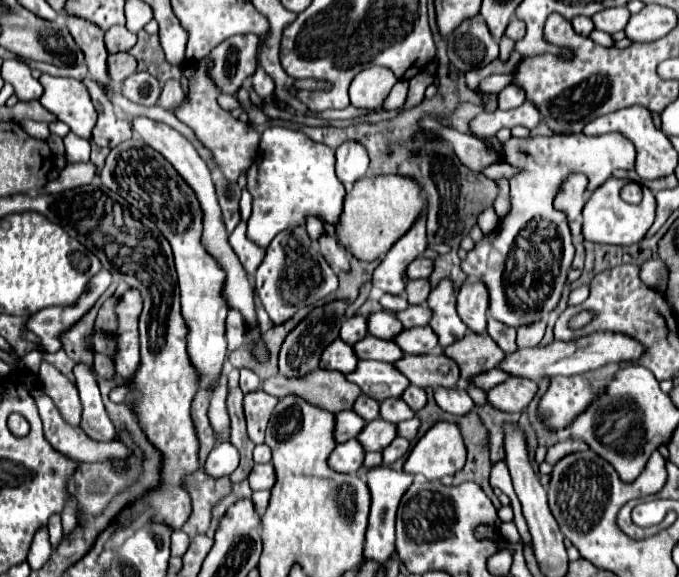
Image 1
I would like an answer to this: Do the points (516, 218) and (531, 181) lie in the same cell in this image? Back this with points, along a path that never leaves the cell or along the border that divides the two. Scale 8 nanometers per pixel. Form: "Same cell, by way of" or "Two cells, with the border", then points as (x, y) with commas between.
Same cell, by way of (529, 201)

